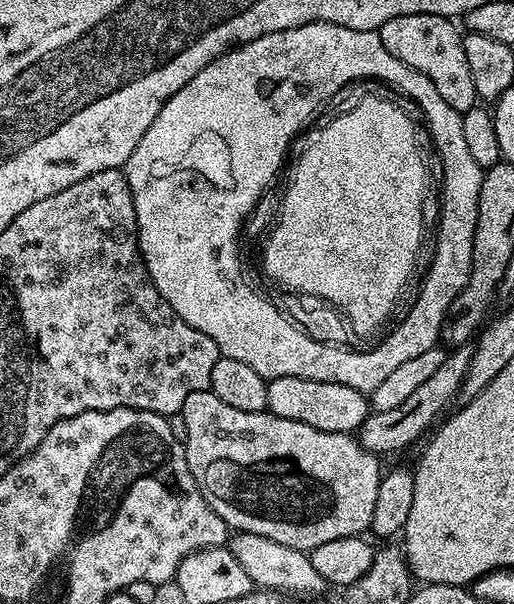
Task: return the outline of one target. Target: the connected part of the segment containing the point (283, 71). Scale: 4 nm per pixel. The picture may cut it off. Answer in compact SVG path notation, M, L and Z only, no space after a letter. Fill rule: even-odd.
M310 23L301 25L297 29L285 29L277 33L262 35L241 47L225 52L209 65L205 65L205 69L201 69L201 73L197 73L197 77L193 77L193 81L189 81L189 85L185 85L185 89L177 89L177 93L173 93L173 97L169 97L169 101L165 101L165 105L161 105L161 113L157 113L153 125L149 125L149 129L145 129L145 137L141 137L141 141L137 141L137 149L133 149L127 162L125 174L135 206L135 220L139 226L139 254L143 256L143 264L147 267L147 278L157 289L157 293L161 293L161 297L165 297L165 301L169 301L169 305L177 313L177 317L181 317L189 325L193 325L193 329L201 329L201 333L205 333L205 337L209 337L209 341L213 341L213 345L219 347L220 356L249 365L249 369L254 369L263 379L270 381L277 377L305 377L309 381L333 381L337 385L349 385L349 389L357 389L364 393L377 389L377 385L381 385L381 381L385 381L385 377L389 377L389 373L393 373L393 369L399 368L404 361L418 357L419 354L425 353L425 349L433 349L437 346L440 342L439 334L443 328L443 322L446 321L449 309L453 305L453 297L457 297L457 293L461 293L461 289L465 289L465 285L469 281L471 262L473 261L473 233L477 229L477 201L481 197L481 181L485 169L481 165L477 165L476 159L469 153L462 131L462 120L461 112L453 109L453 105L446 103L445 97L441 97L441 93L437 93L433 81L429 81L429 77L425 77L425 73L417 73L417 69L409 69L409 65L405 65L405 61L397 61L397 57L393 57L393 53L389 53L389 49L385 49L385 45L381 45L378 31L345 29L341 25L332 23ZM356 79L380 79L386 83L393 81L411 98L412 104L418 107L420 115L427 122L427 128L431 130L431 139L435 142L435 151L439 155L441 172L441 202L437 207L439 232L435 235L435 256L431 259L431 268L428 269L427 276L424 277L423 284L419 287L419 296L416 297L415 304L408 309L407 316L384 337L383 343L377 344L372 351L350 351L352 349L350 346L322 343L314 339L312 335L306 335L302 327L291 322L272 300L271 304L265 296L258 295L243 280L243 271L239 268L239 230L241 232L244 230L246 221L261 196L268 194L270 187L267 186L274 181L275 174L282 169L283 158L286 157L287 150L290 149L291 142L295 139L295 134L314 117L315 110L322 103L329 102L346 83L347 86L354 84Z

